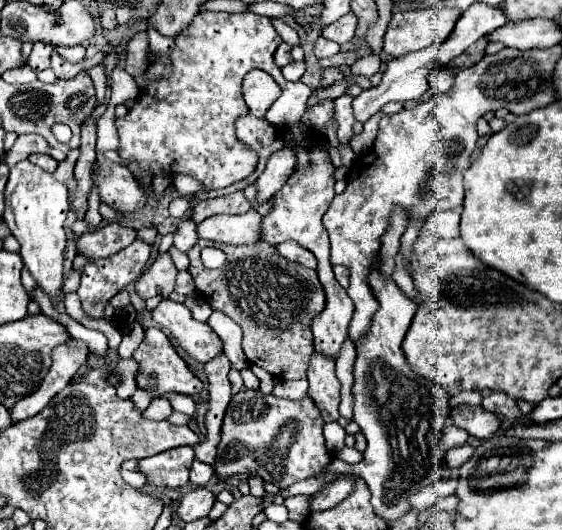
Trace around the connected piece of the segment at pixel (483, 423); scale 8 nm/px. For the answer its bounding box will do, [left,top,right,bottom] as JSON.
[451,406,501,440]

